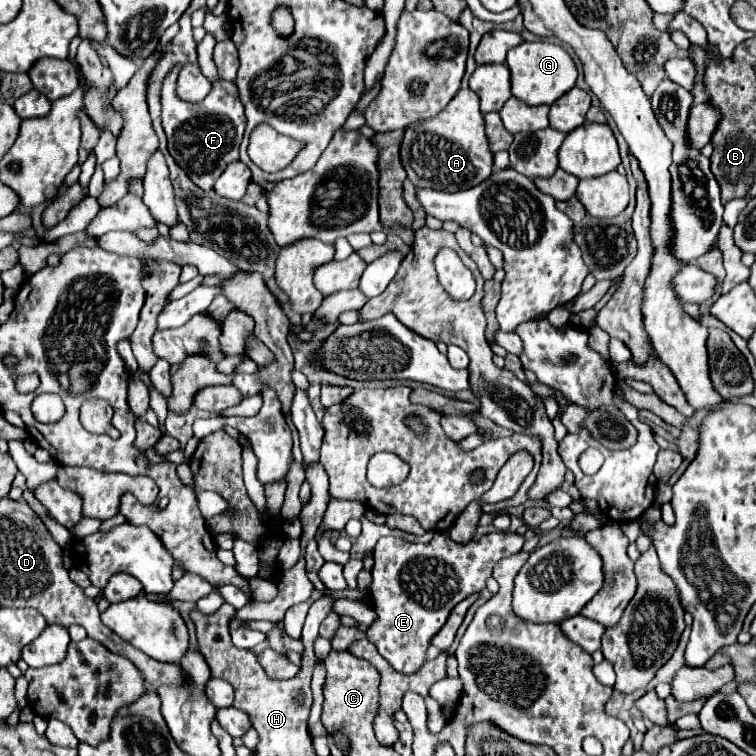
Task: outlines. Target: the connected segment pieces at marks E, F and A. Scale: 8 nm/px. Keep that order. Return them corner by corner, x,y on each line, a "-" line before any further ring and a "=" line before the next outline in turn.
446,531
436,533
426,545
408,543
392,535
382,537
372,551
376,563
370,587
370,599
378,613
378,621
368,629
368,637
378,653
394,671
404,675
416,673
424,663
430,639
446,623
454,605
484,589
494,565
500,559
522,551
522,545
524,537
512,531
494,531
480,541
470,541
466,545
454,543
=
176,65
162,83
162,127
168,137
168,151
174,161
202,189
210,191
228,163
238,161
238,147
244,137
246,117
238,99
238,89
230,81
212,83
212,91
200,103
184,103
176,97
174,87
182,66
=
460,89
448,103
446,111
406,129
402,149
402,165
414,187
436,191
470,189
492,175
492,151
484,133
484,117
478,109
478,95
472,89

